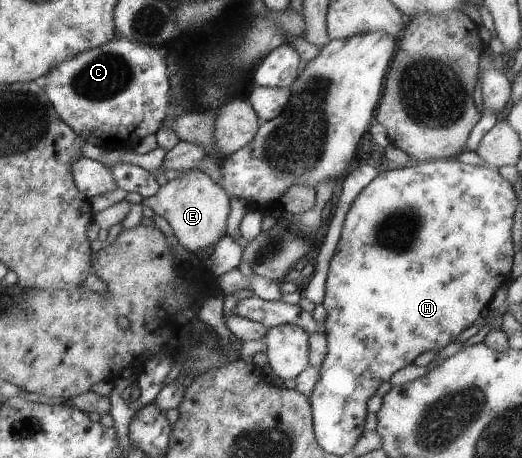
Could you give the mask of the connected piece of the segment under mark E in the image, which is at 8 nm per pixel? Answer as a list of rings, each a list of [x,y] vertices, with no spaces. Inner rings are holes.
[[[183,171],[164,185],[149,198],[143,198],[140,204],[151,207],[153,213],[162,217],[172,229],[178,243],[190,253],[214,247],[226,235],[228,217],[228,197],[223,189],[201,171]]]

